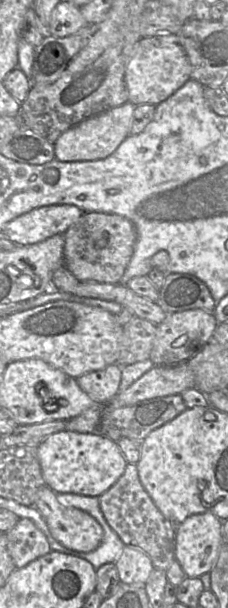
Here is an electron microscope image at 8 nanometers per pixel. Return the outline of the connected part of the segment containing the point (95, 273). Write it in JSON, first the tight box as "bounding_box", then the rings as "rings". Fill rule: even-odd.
{"bounding_box":[64,212,137,284],"rings":[[[83,212],[64,235],[64,265],[79,282],[118,284],[134,252],[137,232],[127,218],[105,212]]]}

